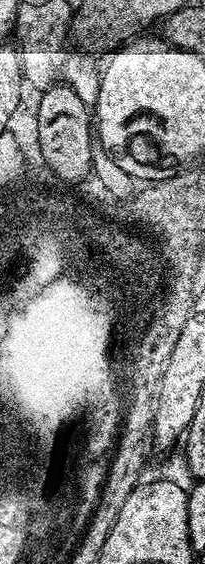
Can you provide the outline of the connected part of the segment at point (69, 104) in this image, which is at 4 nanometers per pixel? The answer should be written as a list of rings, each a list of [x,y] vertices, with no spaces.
[[[50,85],[40,94],[39,99],[39,147],[42,148],[47,167],[61,183],[80,183],[94,168],[95,129],[91,124],[91,109],[88,104],[85,106],[84,99],[77,93],[80,92],[71,85]]]

